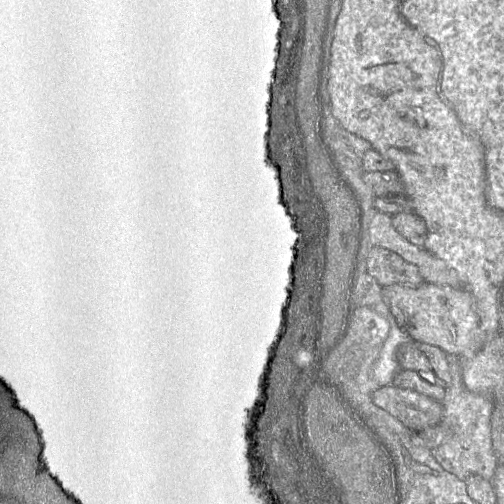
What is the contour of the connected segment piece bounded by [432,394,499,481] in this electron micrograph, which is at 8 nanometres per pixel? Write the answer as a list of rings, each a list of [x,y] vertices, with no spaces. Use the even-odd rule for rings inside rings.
[[[475,394],[475,397],[468,399],[468,408],[472,411],[472,422],[475,425],[471,428],[453,430],[454,433],[442,440],[432,452],[445,471],[461,480],[466,481],[474,475],[492,480],[499,465],[492,441],[491,418],[494,407],[489,400]]]

